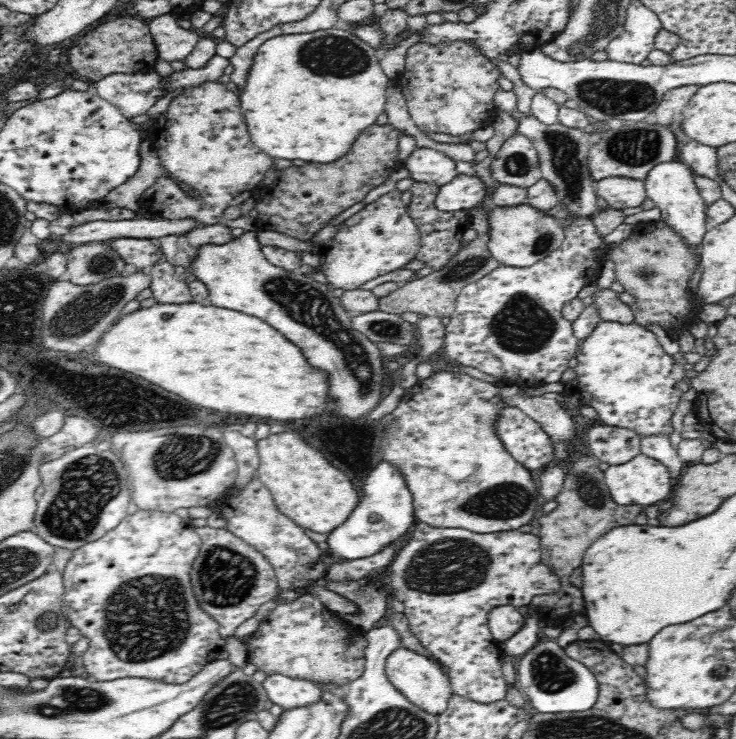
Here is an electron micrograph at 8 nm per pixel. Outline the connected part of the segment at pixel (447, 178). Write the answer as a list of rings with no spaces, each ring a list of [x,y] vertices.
[[[429,147],[413,148],[402,161],[402,166],[412,180],[439,187],[448,184],[458,174],[455,160]]]

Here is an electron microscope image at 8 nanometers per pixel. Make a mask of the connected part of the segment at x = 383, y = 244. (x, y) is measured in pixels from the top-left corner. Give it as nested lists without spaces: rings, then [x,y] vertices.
[[[394,189],[383,194],[376,202],[364,205],[337,226],[333,238],[320,245],[314,244],[311,252],[318,254],[321,260],[317,270],[326,276],[332,288],[342,288],[345,291],[358,289],[360,284],[398,270],[415,258],[421,236],[408,214],[401,193]]]

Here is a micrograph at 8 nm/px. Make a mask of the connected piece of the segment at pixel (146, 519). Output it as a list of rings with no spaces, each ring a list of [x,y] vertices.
[[[139,509],[98,540],[73,550],[62,572],[65,593],[61,611],[88,640],[90,647],[81,658],[90,679],[104,682],[132,677],[184,684],[206,664],[217,660],[224,650],[225,638],[220,635],[216,619],[198,606],[190,582],[190,570],[200,545],[195,526],[175,512]]]

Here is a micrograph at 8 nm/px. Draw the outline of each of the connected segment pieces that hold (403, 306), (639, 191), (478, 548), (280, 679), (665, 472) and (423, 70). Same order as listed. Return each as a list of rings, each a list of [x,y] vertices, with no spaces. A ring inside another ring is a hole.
[[[474,206],[468,210],[470,228],[477,232],[477,238],[466,244],[457,252],[442,270],[432,272],[415,281],[400,284],[400,287],[386,297],[380,298],[380,309],[384,312],[402,314],[402,312],[416,312],[420,316],[435,316],[436,318],[448,318],[456,308],[456,301],[460,291],[465,285],[478,282],[489,272],[496,270],[501,265],[489,251],[487,242],[489,239],[489,224],[487,214]]]
[[[608,177],[596,181],[595,193],[602,196],[608,206],[617,209],[636,208],[647,198],[643,180],[626,177]]]
[[[418,524],[408,544],[394,556],[390,568],[390,586],[396,598],[404,603],[408,630],[432,657],[447,666],[453,694],[478,704],[504,700],[508,687],[502,675],[502,660],[506,655],[501,643],[492,636],[488,614],[500,606],[519,609],[530,605],[536,596],[560,590],[560,577],[543,564],[540,537],[519,529],[482,534],[464,528]]]
[[[286,673],[270,674],[262,685],[273,704],[279,704],[284,709],[318,700],[321,693],[316,682],[290,677]]]
[[[642,452],[624,464],[610,465],[605,470],[605,481],[612,499],[622,506],[636,504],[648,507],[656,505],[666,498],[670,498],[674,490],[670,469],[660,459],[649,457]]]
[[[448,42],[448,44],[438,44],[438,46],[428,46],[422,43],[413,44],[407,50],[404,69],[397,78],[408,112],[422,132],[432,131],[450,134],[450,136],[460,136],[492,125],[498,116],[498,108],[494,105],[494,98],[496,98],[496,92],[501,90],[498,80],[502,76],[504,73],[496,65],[496,62],[486,58],[470,43]]]

